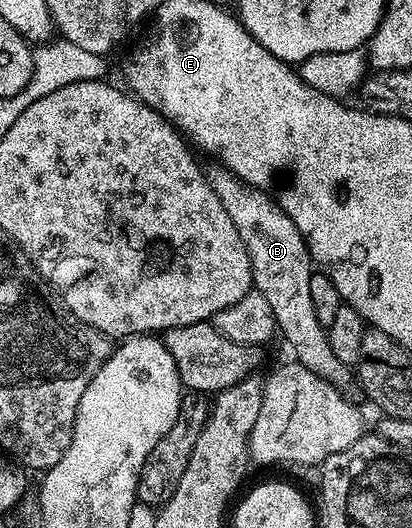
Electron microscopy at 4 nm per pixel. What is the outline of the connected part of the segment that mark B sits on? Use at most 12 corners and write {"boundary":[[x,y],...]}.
{"boundary":[[209,184],[247,246],[278,333],[336,388],[355,376],[317,317],[315,265],[270,193]]}

